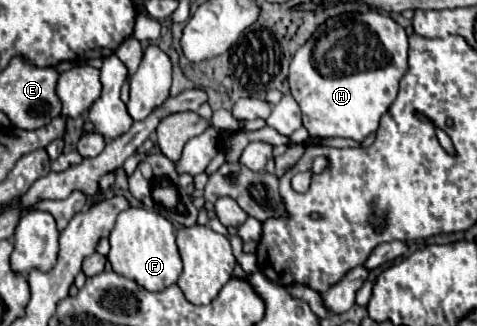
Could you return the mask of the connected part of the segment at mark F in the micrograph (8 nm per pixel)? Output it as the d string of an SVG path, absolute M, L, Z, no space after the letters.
M130 207L118 215L116 225L108 239L110 239L108 261L118 275L128 277L136 281L140 287L144 287L146 291L154 291L154 293L178 281L182 273L182 259L176 247L174 225L160 213L142 207L138 209Z

